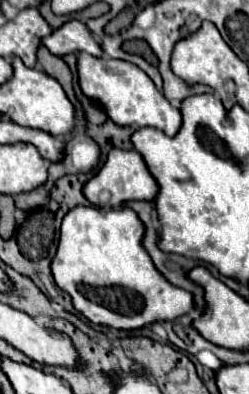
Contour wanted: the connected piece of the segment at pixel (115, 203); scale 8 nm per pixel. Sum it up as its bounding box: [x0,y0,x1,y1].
[83,149,159,207]

